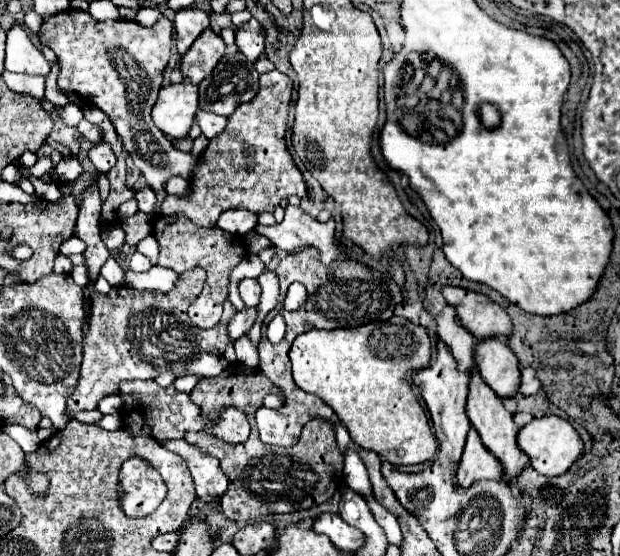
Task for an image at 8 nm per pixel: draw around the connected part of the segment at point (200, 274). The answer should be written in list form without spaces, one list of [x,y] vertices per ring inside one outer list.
[[[192,268],[178,276],[176,286],[168,294],[154,290],[136,290],[130,286],[114,286],[108,296],[100,296],[98,292],[94,292],[94,304],[90,308],[90,316],[84,322],[84,360],[82,360],[78,388],[74,390],[74,396],[70,396],[70,416],[78,410],[94,410],[96,404],[104,396],[112,394],[122,380],[154,380],[164,370],[180,374],[186,362],[192,360],[200,350],[208,350],[216,356],[224,354],[224,348],[228,344],[228,322],[236,314],[232,302],[224,304],[222,320],[208,330],[190,324],[190,318],[186,314],[188,306],[194,302],[194,298],[198,298],[204,280],[206,272],[202,268]]]

